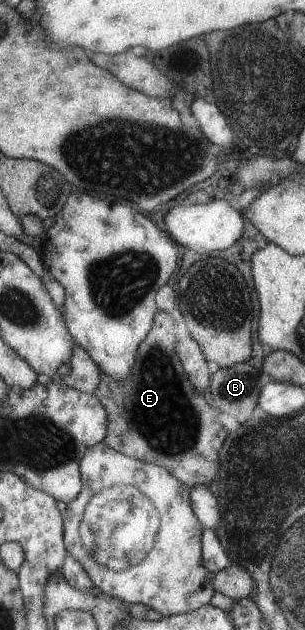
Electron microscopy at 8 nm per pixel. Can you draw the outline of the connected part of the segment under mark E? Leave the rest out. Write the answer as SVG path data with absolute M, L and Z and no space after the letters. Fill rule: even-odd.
M158 310L153 316L153 327L150 327L149 334L142 339L135 352L134 367L130 369L132 373L126 377L126 381L116 383L108 375L102 375L100 372L100 381L92 396L101 401L105 412L108 413L108 426L103 443L130 458L168 469L189 489L192 487L212 489L212 485L217 481L218 451L221 450L227 432L218 420L220 412L210 403L207 394L198 393L194 389L189 376L182 368L181 361L174 351L175 334L172 317L169 313Z

